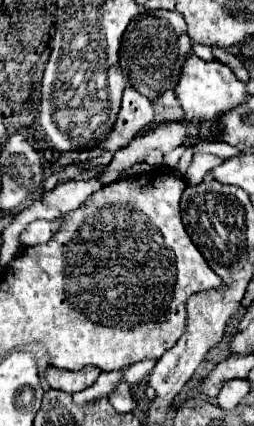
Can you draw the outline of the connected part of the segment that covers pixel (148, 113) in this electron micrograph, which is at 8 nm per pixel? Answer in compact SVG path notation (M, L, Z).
M126 87L122 95L122 107L118 111L116 123L108 137L104 137L96 147L92 147L86 161L102 157L104 151L118 151L122 145L130 143L140 131L144 131L154 119L154 107L150 99L140 95L134 87Z

